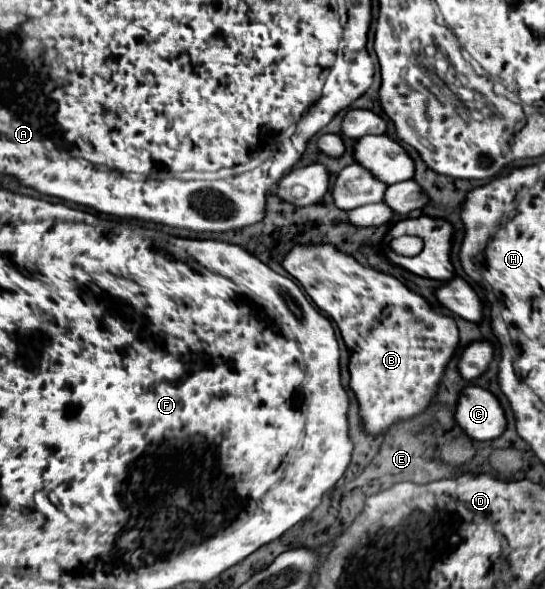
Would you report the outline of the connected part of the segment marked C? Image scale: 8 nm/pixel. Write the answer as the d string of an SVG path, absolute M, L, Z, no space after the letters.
M480 386L462 388L454 420L472 440L494 440L506 428L506 416L498 398Z

